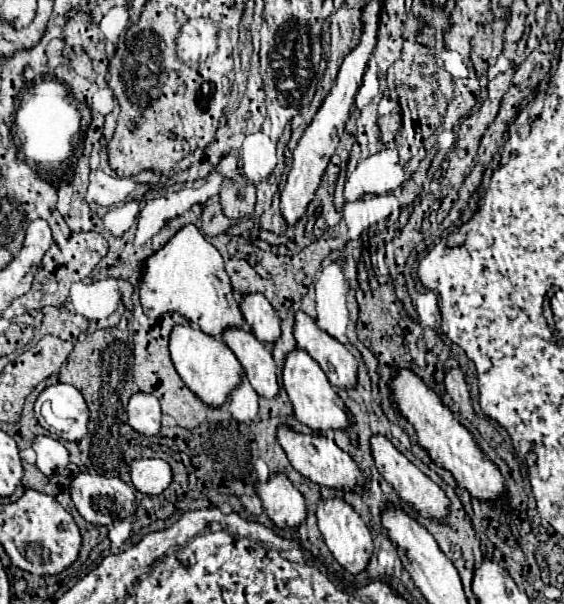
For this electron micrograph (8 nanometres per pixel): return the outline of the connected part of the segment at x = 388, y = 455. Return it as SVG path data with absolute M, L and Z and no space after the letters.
M375 435L371 437L371 453L375 459L375 465L379 469L379 473L385 477L387 483L391 483L395 489L399 489L401 497L411 503L421 515L425 517L435 517L435 519L443 519L447 515L447 505L449 499L445 497L445 493L439 489L439 485L435 485L427 475L423 475L401 451L397 451L393 447L393 443L383 437L383 435Z

